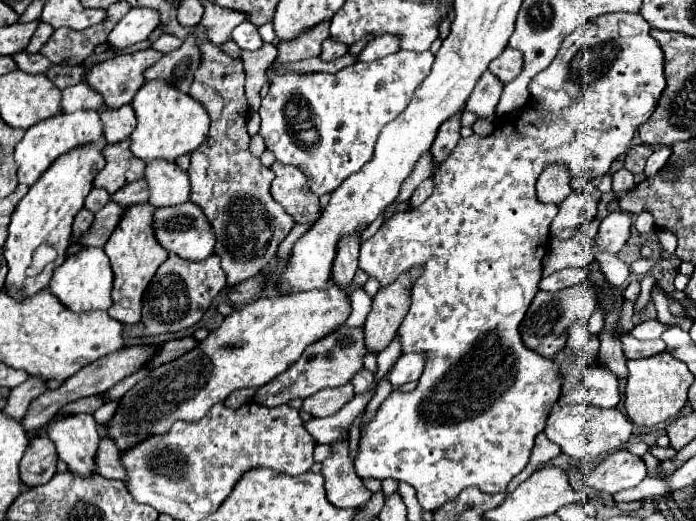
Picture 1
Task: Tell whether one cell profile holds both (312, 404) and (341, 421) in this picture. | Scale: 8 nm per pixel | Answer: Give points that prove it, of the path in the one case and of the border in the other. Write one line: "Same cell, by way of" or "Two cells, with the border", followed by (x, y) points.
Two cells, with the border (311, 417), (326, 417), (331, 416), (336, 412), (339, 412), (348, 402), (350, 402), (350, 400), (354, 399), (355, 394)

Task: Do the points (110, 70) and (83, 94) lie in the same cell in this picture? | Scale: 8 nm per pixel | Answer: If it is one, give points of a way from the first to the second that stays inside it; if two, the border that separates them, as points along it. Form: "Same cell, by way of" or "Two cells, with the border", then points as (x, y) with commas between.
Two cells, with the border (84, 81), (88, 83), (90, 88), (93, 88), (103, 96), (106, 109)

